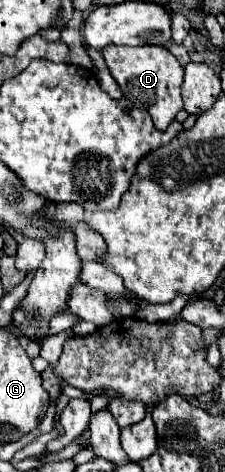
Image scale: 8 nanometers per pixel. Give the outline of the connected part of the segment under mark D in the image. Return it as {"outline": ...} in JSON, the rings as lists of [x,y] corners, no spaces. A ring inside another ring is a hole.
{"outline":[[[106,45],[102,49],[102,55],[106,59],[106,65],[120,85],[124,97],[134,105],[150,113],[154,125],[158,129],[166,129],[170,121],[176,117],[176,113],[182,109],[182,79],[184,69],[176,61],[176,57],[160,45],[142,45],[142,47],[118,47],[118,45]]]}

